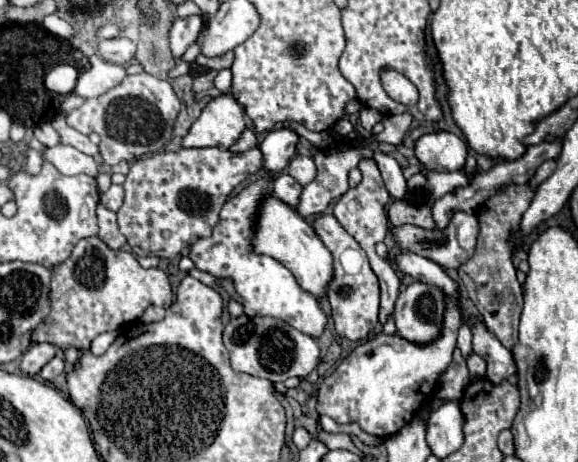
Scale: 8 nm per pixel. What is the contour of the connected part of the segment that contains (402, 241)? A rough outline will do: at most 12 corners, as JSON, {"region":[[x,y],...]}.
{"region":[[457,211],[445,229],[391,229],[401,253],[457,271],[473,255],[479,223]]}

